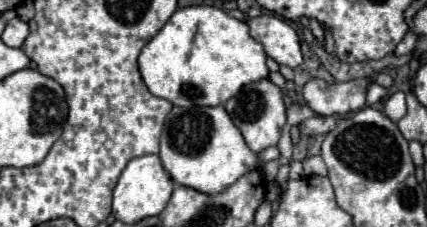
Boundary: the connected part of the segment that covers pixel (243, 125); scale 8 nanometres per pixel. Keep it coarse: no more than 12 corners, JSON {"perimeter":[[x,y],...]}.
{"perimeter":[[270,79],[226,103],[246,145],[276,145],[286,125],[284,93]]}

